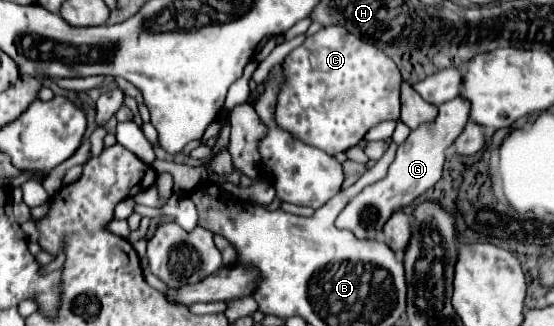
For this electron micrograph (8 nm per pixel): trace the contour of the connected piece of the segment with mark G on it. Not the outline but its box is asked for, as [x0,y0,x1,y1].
[335,98,469,240]

